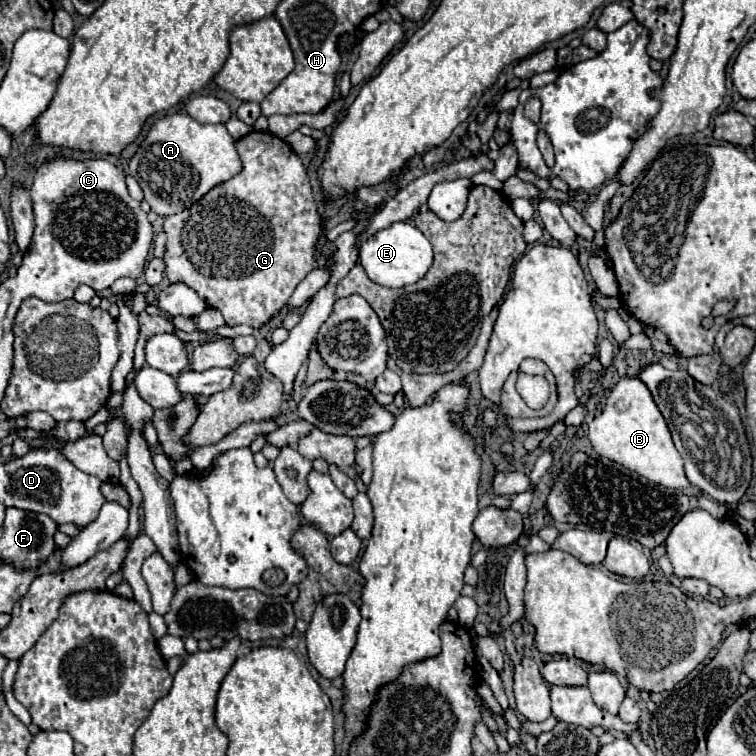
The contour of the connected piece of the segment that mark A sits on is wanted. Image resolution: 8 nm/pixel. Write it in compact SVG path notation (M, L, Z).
M168 114L158 118L148 136L130 158L130 174L144 190L144 200L158 216L172 216L198 202L216 184L240 172L240 156L224 124L200 124L188 114Z

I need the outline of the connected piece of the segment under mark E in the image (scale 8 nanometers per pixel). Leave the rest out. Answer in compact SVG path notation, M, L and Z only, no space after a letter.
M394 222L392 226L378 230L360 246L360 264L372 282L388 288L402 288L414 284L428 272L432 266L432 246L414 224Z

